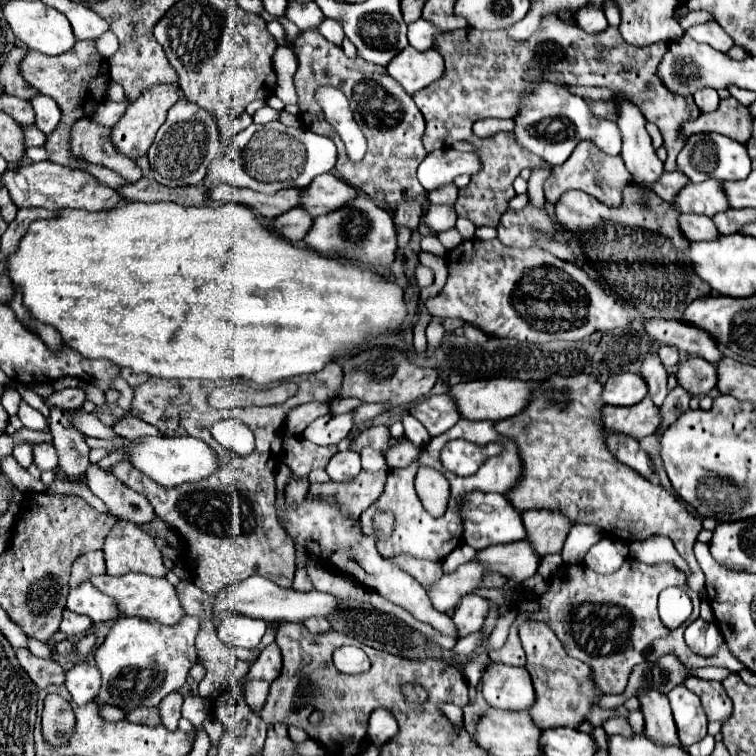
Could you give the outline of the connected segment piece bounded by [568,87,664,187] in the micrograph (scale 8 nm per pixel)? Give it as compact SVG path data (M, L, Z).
M568 87L572 93L584 97L584 99L592 99L592 101L608 101L608 103L614 103L616 105L616 117L614 117L614 123L618 125L620 129L620 135L622 135L622 159L626 163L626 169L632 173L632 181L640 187L648 187L648 183L654 183L660 179L662 171L664 171L664 165L662 161L656 157L656 151L652 147L652 141L650 141L650 135L646 131L646 119L644 115L638 111L638 105L634 105L628 97L622 95L622 91L616 91L616 89L608 89L608 87Z

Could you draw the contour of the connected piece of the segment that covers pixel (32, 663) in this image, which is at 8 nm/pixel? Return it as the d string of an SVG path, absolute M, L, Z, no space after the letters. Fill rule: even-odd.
M16 649L16 657L38 689L64 683L64 669L54 659L40 659L28 649Z

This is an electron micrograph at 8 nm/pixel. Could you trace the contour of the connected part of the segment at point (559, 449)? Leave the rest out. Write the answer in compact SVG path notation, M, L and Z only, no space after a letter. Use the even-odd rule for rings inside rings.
M578 373L572 377L556 377L558 381L546 381L546 383L532 383L530 391L530 403L524 411L520 411L514 417L502 419L496 423L496 431L504 437L512 439L518 445L520 461L522 461L522 475L518 483L514 485L514 491L508 491L508 501L518 511L528 509L548 509L548 511L560 511L564 517L568 517L572 523L586 523L600 527L606 535L614 535L630 541L640 541L650 535L666 535L674 541L680 557L690 565L692 571L692 583L688 587L696 593L704 593L704 573L698 567L698 561L694 557L694 543L696 535L702 529L700 517L688 513L684 503L680 503L672 493L668 493L664 487L650 483L630 467L618 463L612 453L608 451L604 443L604 427L602 427L602 415L600 409L604 407L604 401L600 399L602 385L586 373Z

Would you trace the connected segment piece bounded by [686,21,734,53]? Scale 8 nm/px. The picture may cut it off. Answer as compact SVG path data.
M706 21L706 23L700 23L700 25L692 25L690 29L686 29L686 35L690 35L694 41L708 43L710 47L714 47L722 53L726 53L734 45L730 35L716 21Z

